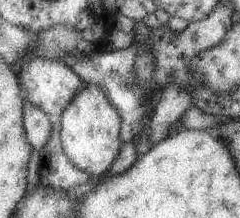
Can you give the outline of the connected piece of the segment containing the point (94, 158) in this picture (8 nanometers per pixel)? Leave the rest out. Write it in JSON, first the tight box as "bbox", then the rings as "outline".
{"bbox":[60,82,123,177],"outline":[[[83,82],[80,90],[73,96],[69,105],[63,110],[61,116],[60,138],[67,157],[79,169],[86,171],[89,175],[103,177],[110,171],[113,161],[117,157],[123,141],[120,136],[122,119],[114,105],[108,100],[108,95],[100,85]]]}

